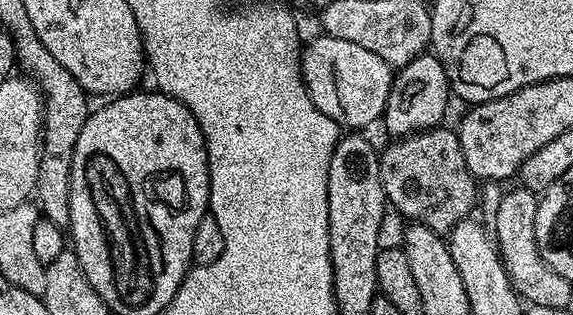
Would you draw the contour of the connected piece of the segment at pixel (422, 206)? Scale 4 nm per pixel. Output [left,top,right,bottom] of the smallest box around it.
[378,127,480,235]

